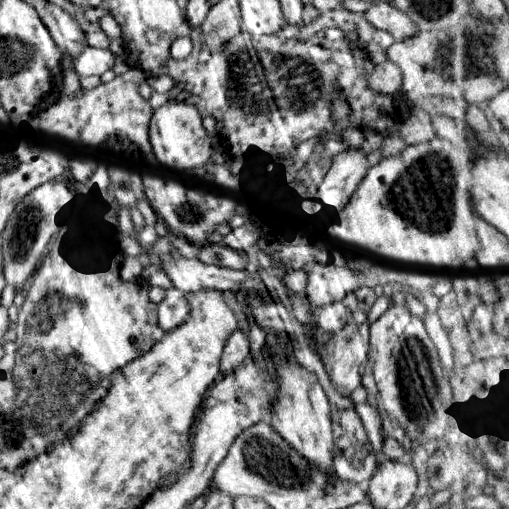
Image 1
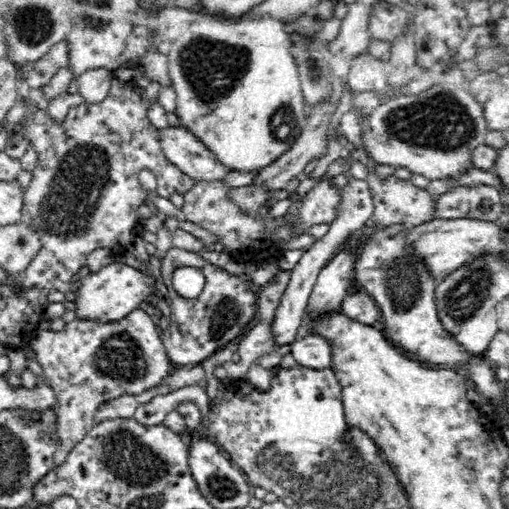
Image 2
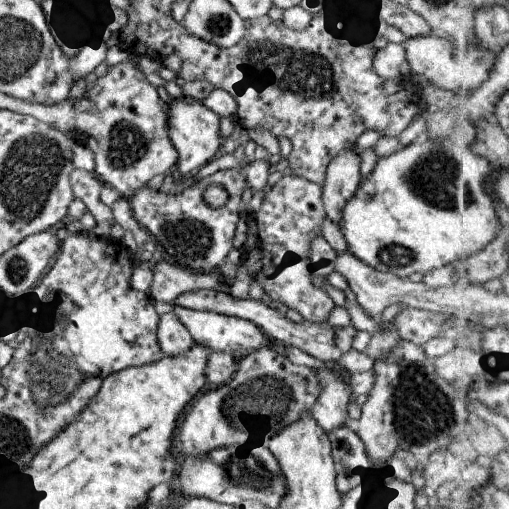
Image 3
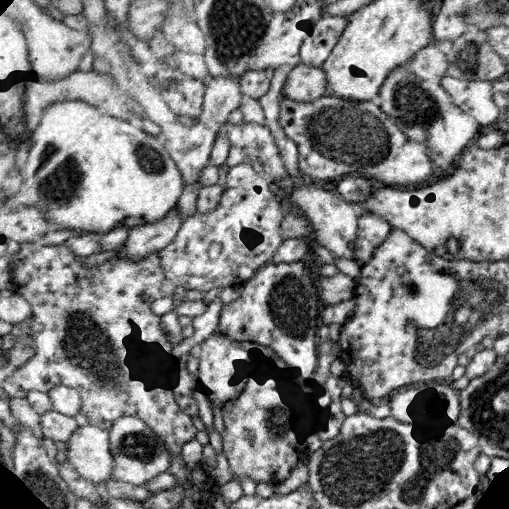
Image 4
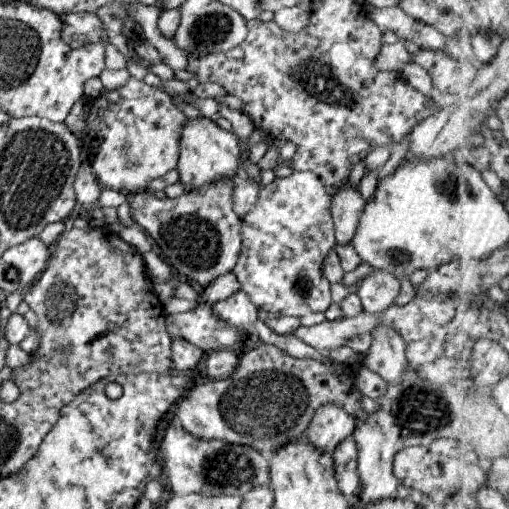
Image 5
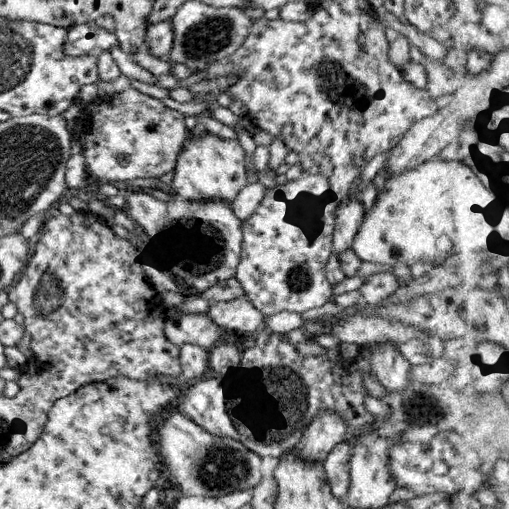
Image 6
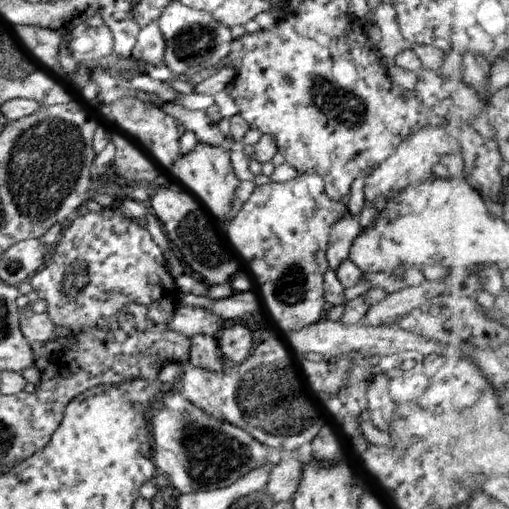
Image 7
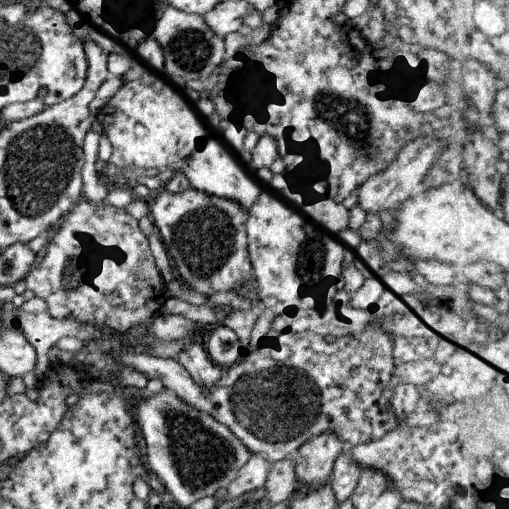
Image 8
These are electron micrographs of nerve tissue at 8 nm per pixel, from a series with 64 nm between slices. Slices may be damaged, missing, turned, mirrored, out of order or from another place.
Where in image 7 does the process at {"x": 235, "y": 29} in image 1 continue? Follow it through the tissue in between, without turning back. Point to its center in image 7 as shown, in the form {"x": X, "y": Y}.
{"x": 195, "y": 43}

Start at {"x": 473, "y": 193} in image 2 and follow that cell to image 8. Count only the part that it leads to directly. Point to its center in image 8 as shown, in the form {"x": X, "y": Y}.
{"x": 345, "y": 474}

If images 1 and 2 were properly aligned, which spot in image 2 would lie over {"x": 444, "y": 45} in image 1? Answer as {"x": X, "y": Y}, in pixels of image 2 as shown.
{"x": 81, "y": 23}

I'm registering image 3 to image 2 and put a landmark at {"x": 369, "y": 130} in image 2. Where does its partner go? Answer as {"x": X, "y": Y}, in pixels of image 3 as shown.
{"x": 399, "y": 343}

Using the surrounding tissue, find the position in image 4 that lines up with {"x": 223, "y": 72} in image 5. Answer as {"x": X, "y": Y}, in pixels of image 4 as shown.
{"x": 161, "y": 406}

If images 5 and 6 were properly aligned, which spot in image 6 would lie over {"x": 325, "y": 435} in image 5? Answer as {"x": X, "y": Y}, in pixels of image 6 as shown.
{"x": 320, "y": 433}

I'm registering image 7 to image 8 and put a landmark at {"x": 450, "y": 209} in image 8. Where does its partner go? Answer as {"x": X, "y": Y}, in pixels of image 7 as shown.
{"x": 447, "y": 209}

